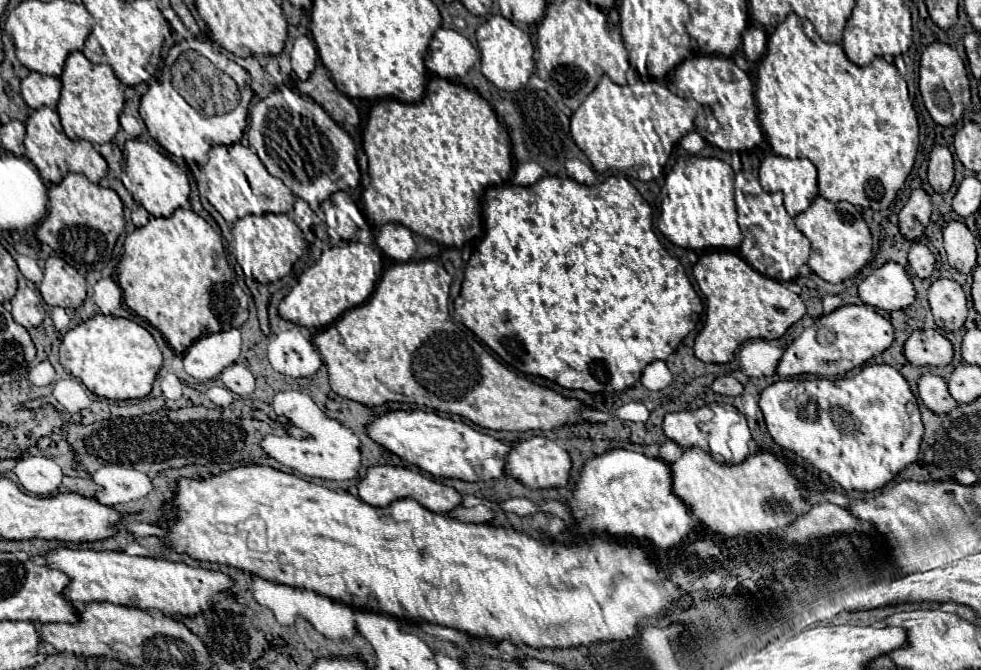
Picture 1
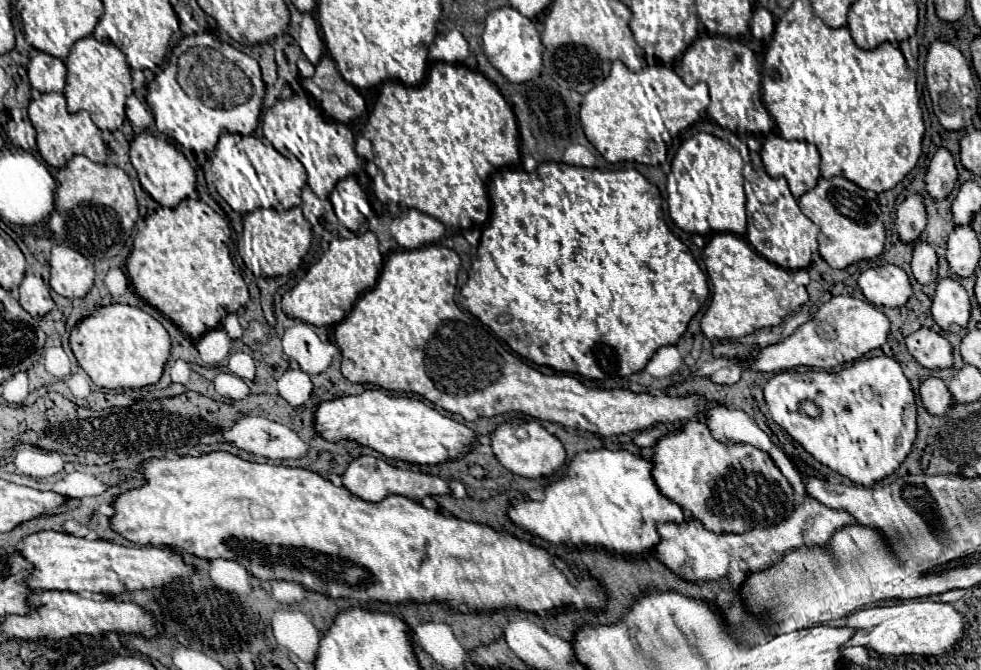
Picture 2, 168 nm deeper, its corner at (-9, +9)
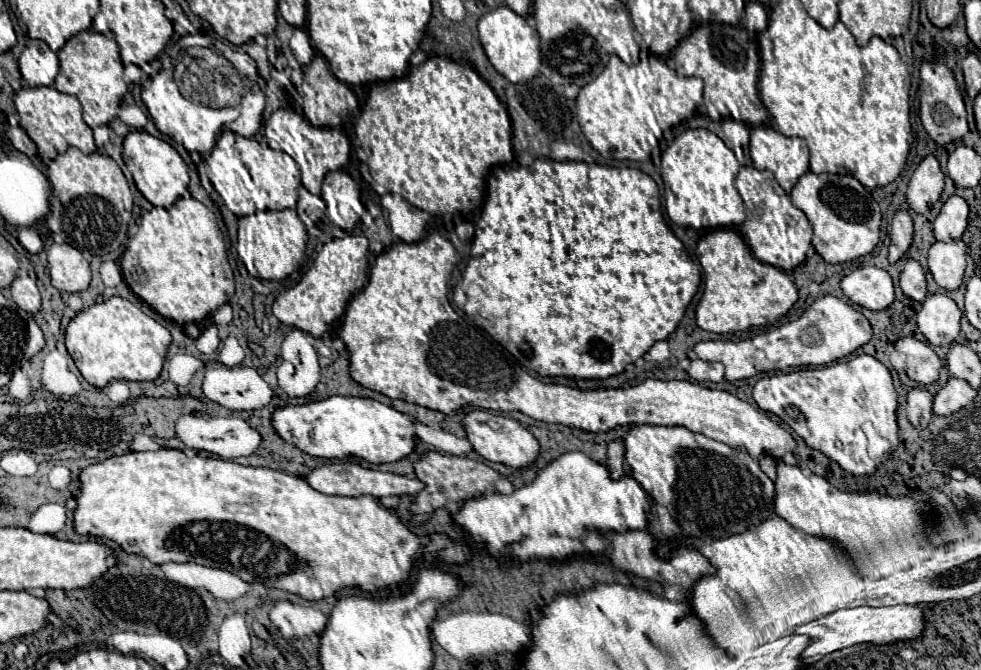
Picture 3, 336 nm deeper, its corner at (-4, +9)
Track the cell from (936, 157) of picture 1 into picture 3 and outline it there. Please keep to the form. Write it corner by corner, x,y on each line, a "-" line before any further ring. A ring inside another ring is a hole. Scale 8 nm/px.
926,156
908,182
906,202
914,212
926,214
938,202
942,188
944,174
940,170
940,164
934,156

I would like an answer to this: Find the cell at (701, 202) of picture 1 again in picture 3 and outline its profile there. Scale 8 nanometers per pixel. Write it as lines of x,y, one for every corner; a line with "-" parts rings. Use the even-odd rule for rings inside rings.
684,130
663,152
661,177
664,182
665,207
670,220
678,226
690,228
722,228
744,222
744,202
734,186
738,174
738,160
734,152
710,130

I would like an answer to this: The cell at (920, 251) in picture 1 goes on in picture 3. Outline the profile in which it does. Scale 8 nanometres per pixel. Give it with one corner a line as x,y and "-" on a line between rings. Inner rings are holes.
908,260
900,272
900,288
904,296
908,296
914,302
924,302
926,298
926,278
924,270
916,260

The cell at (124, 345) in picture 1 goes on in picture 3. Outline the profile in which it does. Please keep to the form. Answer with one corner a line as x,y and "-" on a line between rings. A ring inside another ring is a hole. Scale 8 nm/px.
120,296
80,310
66,326
68,354
74,358
84,380
94,388
104,388
112,380
156,380
170,342
172,336
162,324

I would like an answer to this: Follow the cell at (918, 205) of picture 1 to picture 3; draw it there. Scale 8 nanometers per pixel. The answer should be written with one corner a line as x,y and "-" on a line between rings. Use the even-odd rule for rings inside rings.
896,212
892,220
890,232
890,246
888,246
888,262
898,264
912,244
912,218
908,212

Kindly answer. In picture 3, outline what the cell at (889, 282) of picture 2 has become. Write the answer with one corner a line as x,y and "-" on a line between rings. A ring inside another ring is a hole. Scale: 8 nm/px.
856,268
842,278
840,288
854,304
866,310
886,310
894,302
892,278
882,268

